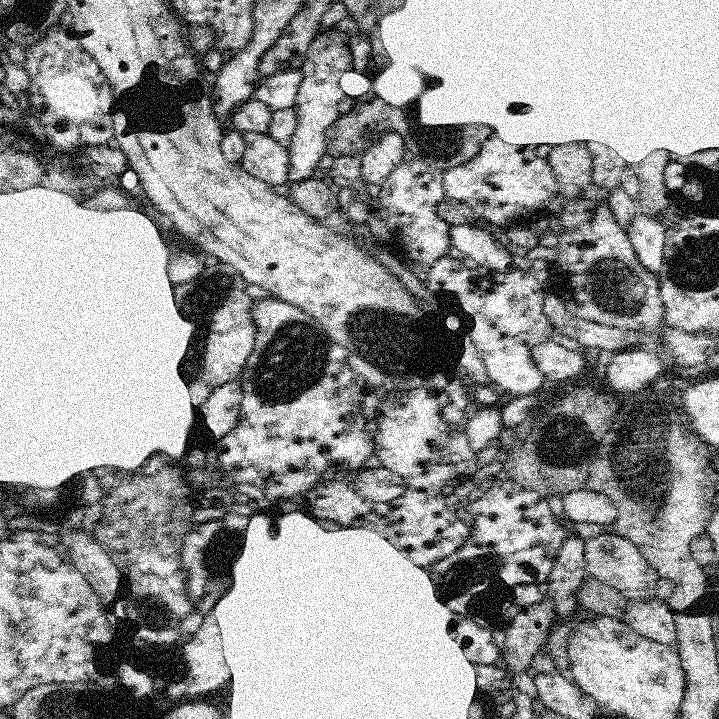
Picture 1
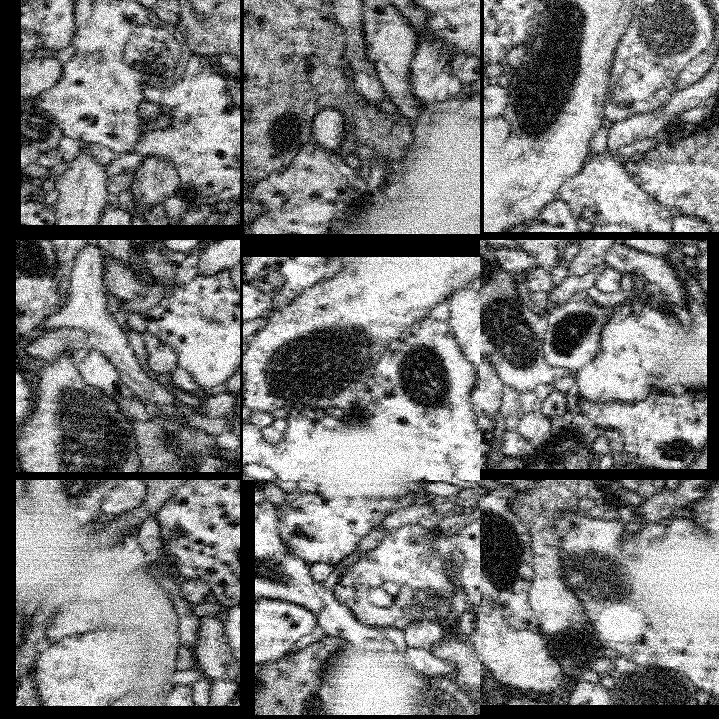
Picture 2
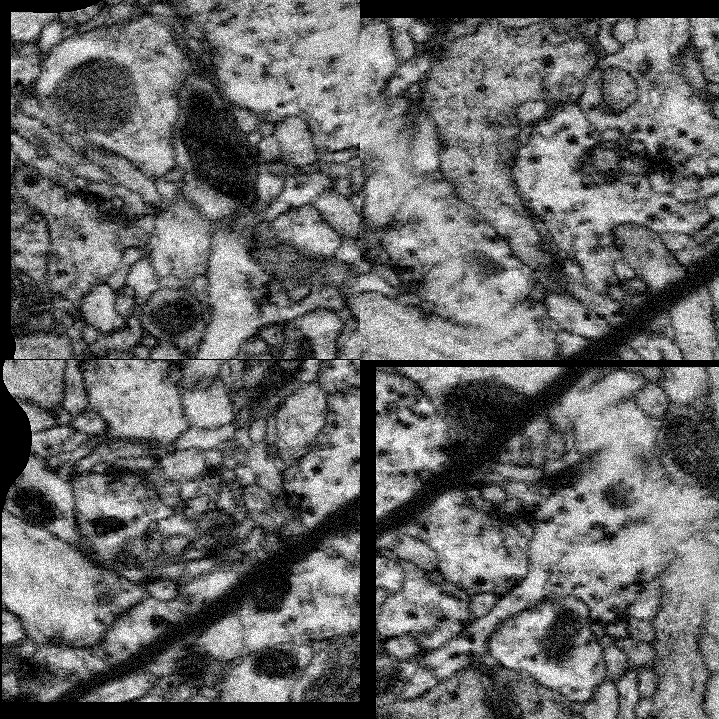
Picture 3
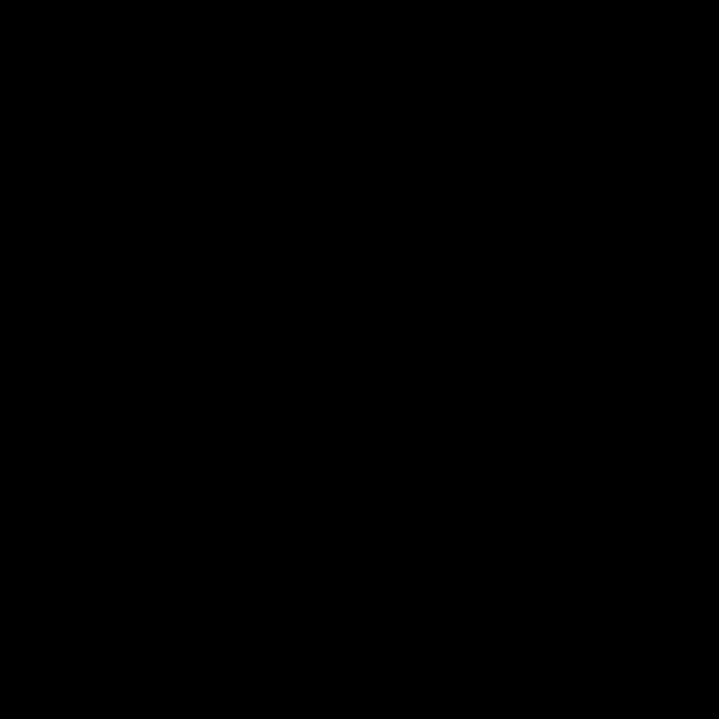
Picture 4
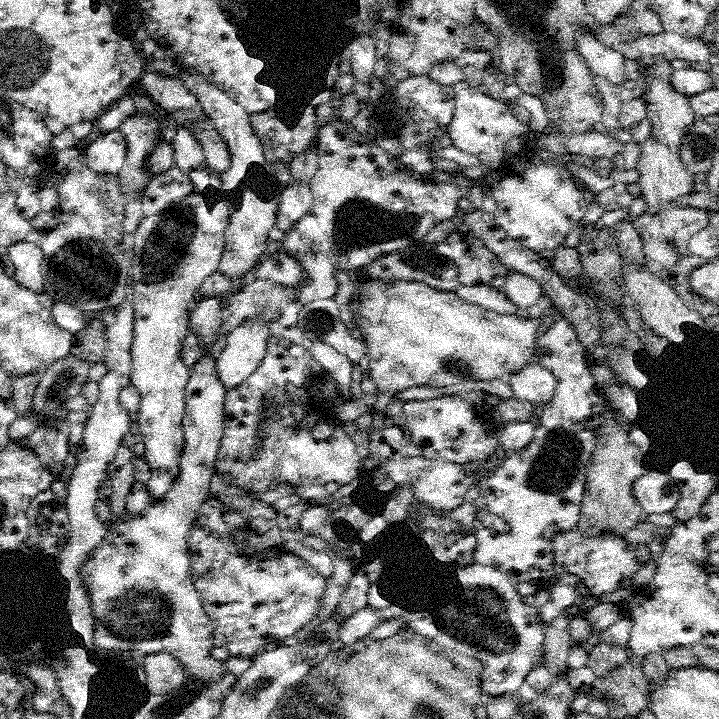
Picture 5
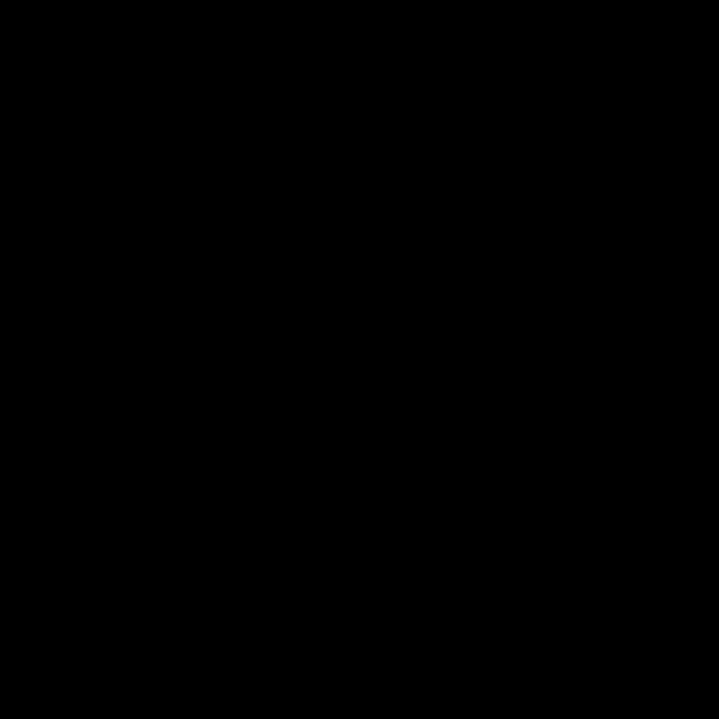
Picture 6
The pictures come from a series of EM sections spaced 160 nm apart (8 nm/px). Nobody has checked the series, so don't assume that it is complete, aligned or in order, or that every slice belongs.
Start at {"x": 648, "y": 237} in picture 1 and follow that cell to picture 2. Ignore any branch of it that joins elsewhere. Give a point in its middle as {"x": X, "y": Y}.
{"x": 87, "y": 309}

